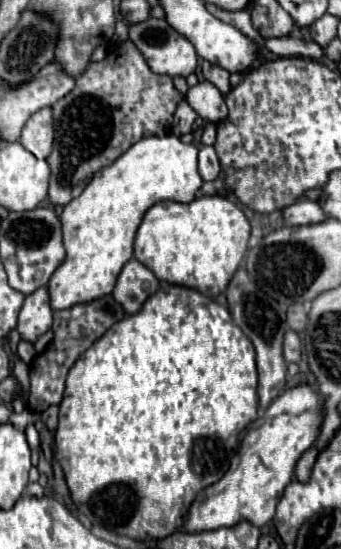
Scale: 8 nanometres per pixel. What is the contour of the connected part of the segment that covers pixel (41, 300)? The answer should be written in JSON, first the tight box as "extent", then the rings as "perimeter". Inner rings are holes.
{"extent":[18,288,52,342],"perimeter":[[[38,288],[30,296],[26,296],[22,312],[18,314],[20,338],[26,342],[36,342],[48,328],[52,326],[52,308],[46,288]]]}

